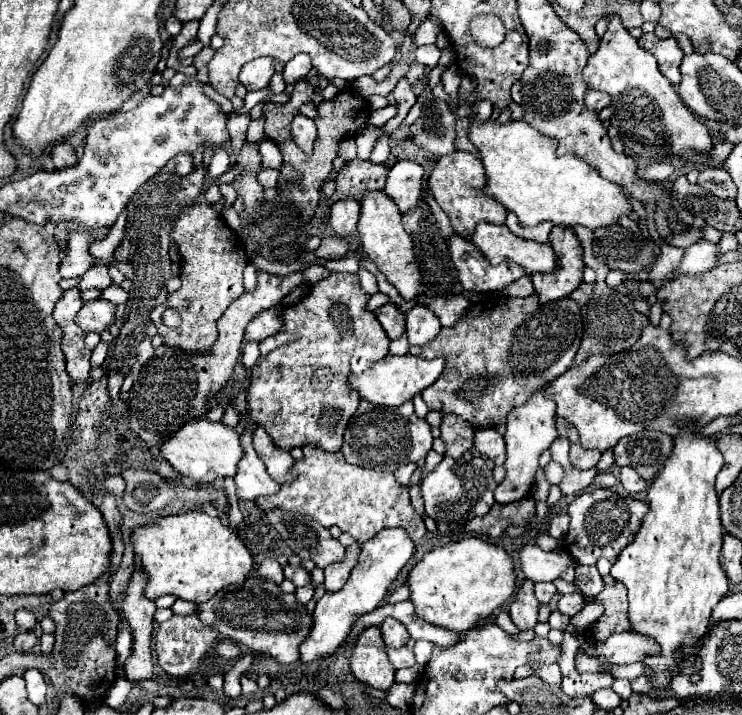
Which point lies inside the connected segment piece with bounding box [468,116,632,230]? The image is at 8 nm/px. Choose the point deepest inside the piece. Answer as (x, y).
(523, 173)

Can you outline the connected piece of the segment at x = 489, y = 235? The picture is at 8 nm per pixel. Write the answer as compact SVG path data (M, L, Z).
M480 222L472 234L472 242L492 264L514 260L528 272L528 276L550 274L556 268L556 254L550 244L520 238L512 234L504 224L498 226Z

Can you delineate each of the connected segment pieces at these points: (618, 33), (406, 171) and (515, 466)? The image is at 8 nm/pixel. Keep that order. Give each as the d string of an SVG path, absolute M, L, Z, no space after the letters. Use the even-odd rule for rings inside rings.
M616 16L612 18L614 20L608 20L598 50L584 68L584 82L588 88L604 90L612 96L610 124L618 130L626 148L648 160L668 160L686 148L710 152L712 138L708 128L682 104L674 86L660 74L656 58L640 48L638 40L622 26L622 20L616 20Z
M414 160L396 162L386 178L384 192L396 202L400 212L414 208L422 196L422 178L424 168Z
M544 388L534 392L524 406L518 406L508 414L506 434L504 434L506 448L508 448L508 456L504 462L506 478L496 486L496 492L494 492L494 498L498 504L520 502L532 490L534 476L538 470L538 458L558 438L554 418L556 418L556 404L552 404L552 400L544 396Z

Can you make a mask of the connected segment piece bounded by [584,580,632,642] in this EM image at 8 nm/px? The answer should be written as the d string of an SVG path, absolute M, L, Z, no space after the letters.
M614 582L612 586L606 586L598 596L584 600L586 604L590 602L600 602L604 606L604 614L592 622L586 630L584 636L594 642L604 642L616 632L632 630L632 624L628 620L628 600L626 600L626 588L622 582Z

